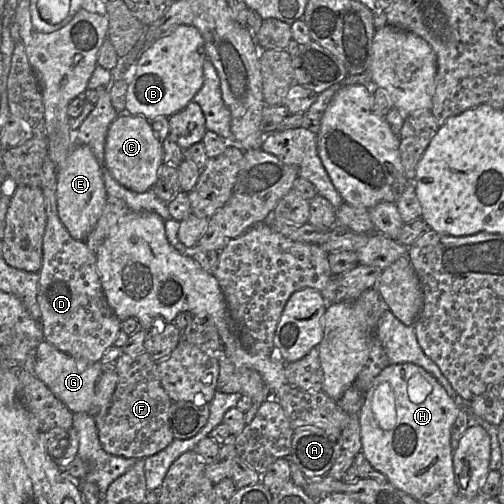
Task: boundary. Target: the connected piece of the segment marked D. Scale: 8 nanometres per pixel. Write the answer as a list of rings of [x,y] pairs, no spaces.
[[[49,156],[43,163],[41,188],[45,199],[46,226],[38,272],[37,302],[44,340],[76,360],[100,362],[121,330],[121,321],[105,299],[96,267],[96,252],[85,241],[75,240],[59,218],[57,169]]]

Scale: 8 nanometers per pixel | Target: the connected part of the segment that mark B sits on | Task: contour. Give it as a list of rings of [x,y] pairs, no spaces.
[[[179,25],[157,39],[141,53],[126,77],[126,113],[142,115],[153,121],[158,117],[170,117],[184,109],[203,85],[203,64],[206,58],[204,39],[192,25]]]

